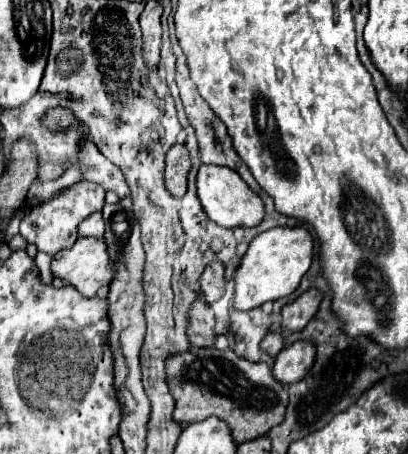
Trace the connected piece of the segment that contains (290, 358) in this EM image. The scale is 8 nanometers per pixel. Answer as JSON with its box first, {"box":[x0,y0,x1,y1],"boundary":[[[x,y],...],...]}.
{"box":[273,340,315,384],"boundary":[[[307,340],[293,342],[291,346],[283,348],[275,356],[275,366],[273,366],[273,376],[281,384],[293,384],[305,378],[305,374],[311,370],[315,360],[315,346]]]}

